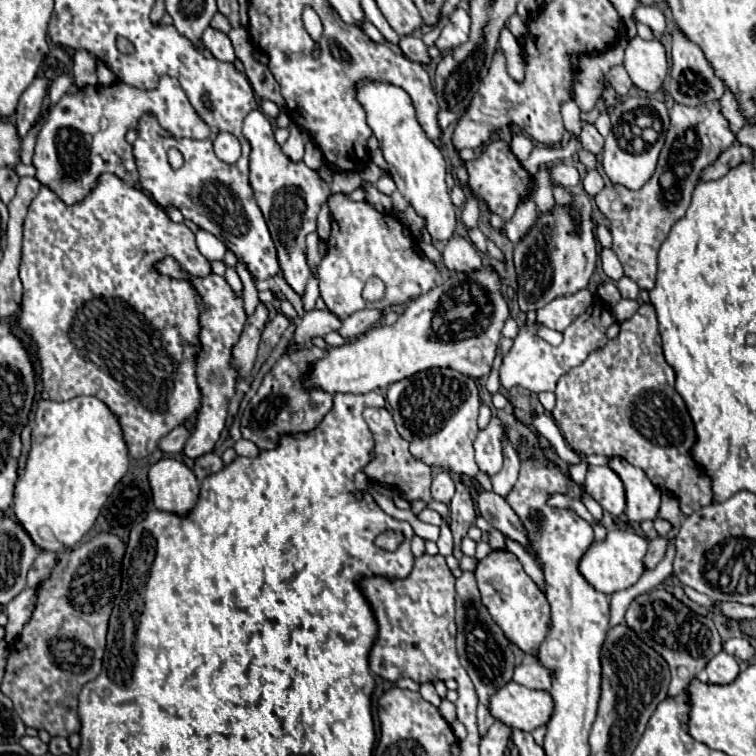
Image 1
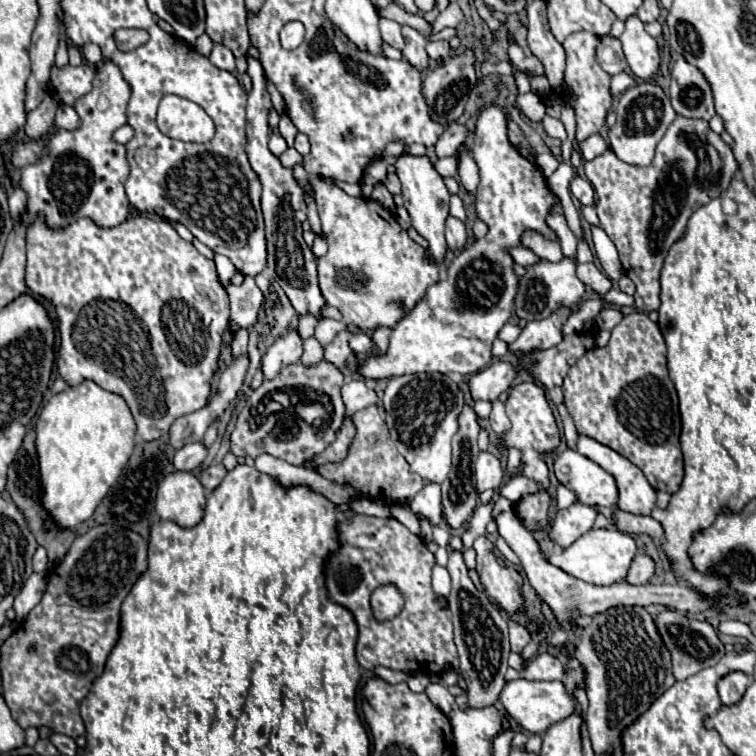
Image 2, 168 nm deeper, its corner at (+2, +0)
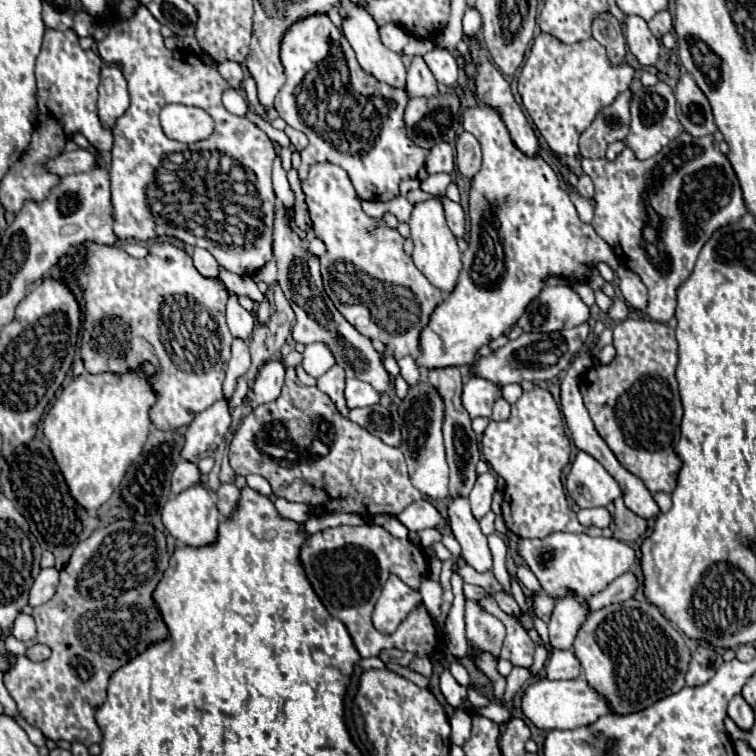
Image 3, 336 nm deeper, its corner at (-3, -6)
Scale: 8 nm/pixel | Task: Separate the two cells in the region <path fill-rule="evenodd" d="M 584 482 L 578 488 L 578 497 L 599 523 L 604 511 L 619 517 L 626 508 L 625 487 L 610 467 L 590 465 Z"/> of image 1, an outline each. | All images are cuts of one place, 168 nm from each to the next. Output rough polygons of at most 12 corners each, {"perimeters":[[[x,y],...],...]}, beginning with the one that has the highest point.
{"perimeters":[[[590,465],[584,491],[612,517],[626,508],[625,487],[610,467]],[[580,485],[580,501],[589,510],[596,522],[603,519],[603,507],[594,501]]]}

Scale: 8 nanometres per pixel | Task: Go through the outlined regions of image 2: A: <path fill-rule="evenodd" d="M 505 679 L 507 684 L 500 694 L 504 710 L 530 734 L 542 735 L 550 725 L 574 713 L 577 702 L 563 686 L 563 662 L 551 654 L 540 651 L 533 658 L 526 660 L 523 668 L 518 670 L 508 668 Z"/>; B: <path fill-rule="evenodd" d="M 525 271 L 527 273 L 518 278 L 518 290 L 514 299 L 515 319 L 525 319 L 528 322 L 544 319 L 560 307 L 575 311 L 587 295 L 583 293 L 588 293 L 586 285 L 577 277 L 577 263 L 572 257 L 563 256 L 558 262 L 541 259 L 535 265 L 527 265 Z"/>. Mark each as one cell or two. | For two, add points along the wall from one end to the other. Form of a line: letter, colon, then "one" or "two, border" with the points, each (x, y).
A: two, border (561, 681), (517, 678), (507, 682)
B: one

